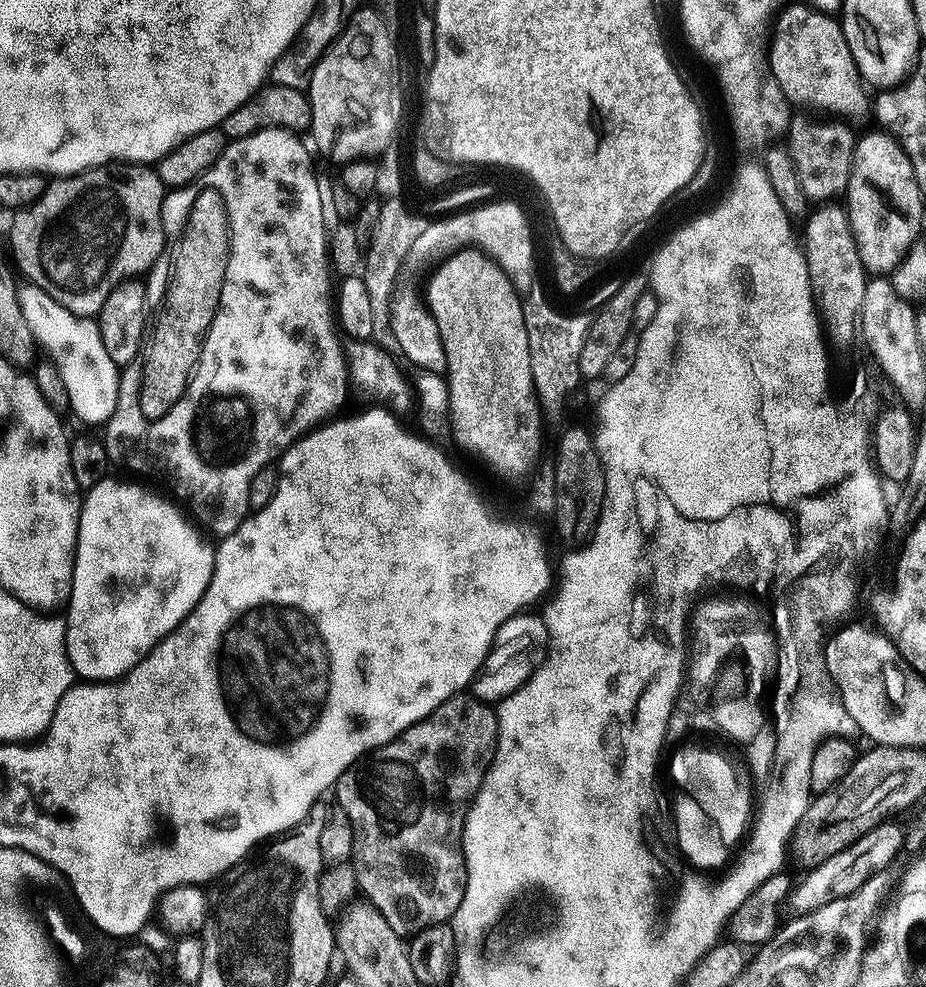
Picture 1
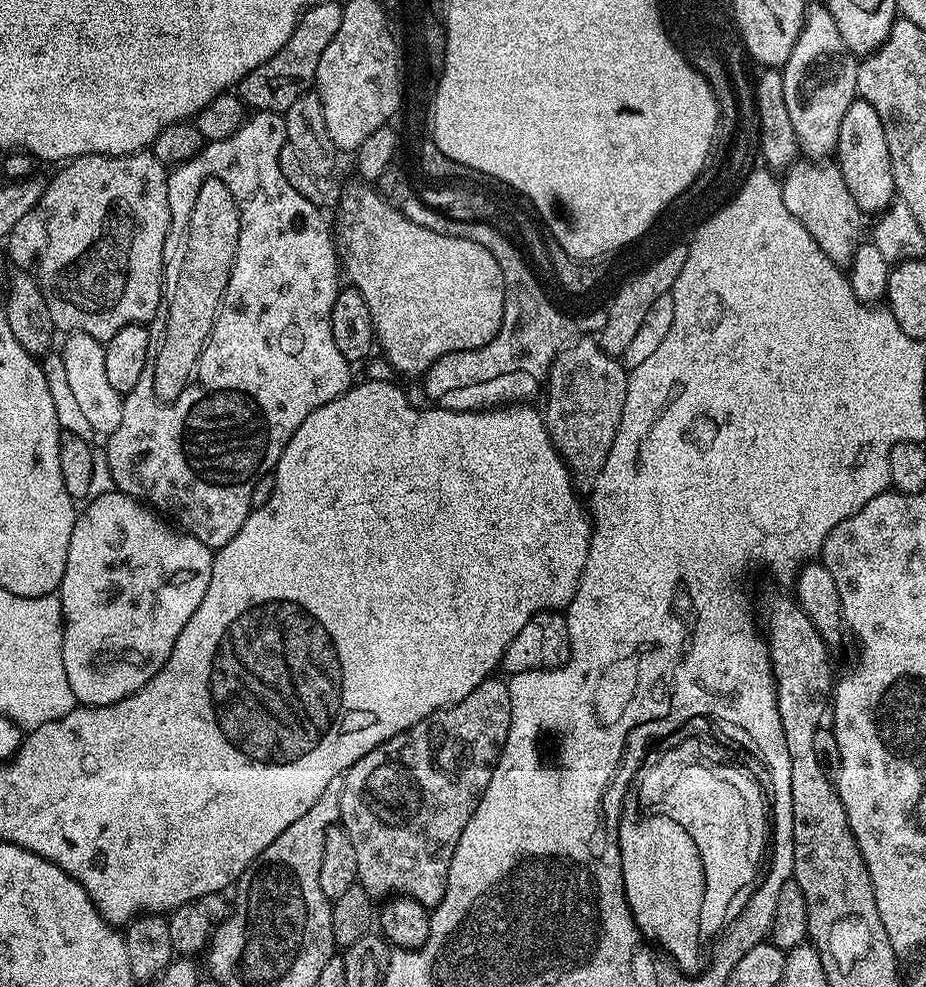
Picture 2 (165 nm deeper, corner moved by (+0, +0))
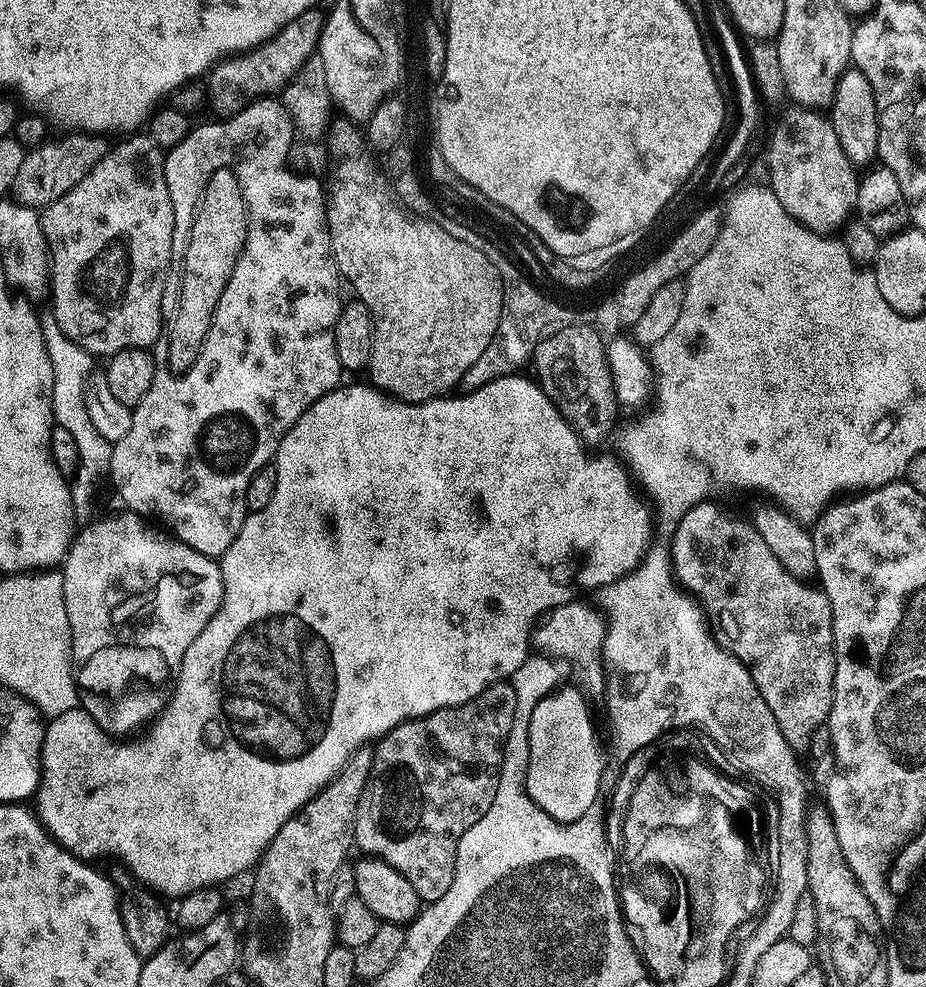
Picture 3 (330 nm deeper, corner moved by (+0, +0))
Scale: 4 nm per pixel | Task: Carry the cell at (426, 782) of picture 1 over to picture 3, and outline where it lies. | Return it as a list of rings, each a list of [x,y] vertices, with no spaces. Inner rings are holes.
[[[511,682],[489,684],[486,690],[482,690],[482,694],[478,694],[478,698],[474,698],[470,702],[462,702],[458,706],[434,710],[428,716],[420,716],[416,720],[405,720],[404,723],[390,729],[387,734],[380,737],[375,745],[370,778],[362,790],[362,798],[358,802],[358,810],[356,811],[354,844],[357,849],[361,848],[359,850],[361,853],[378,856],[390,866],[394,866],[394,870],[398,870],[398,874],[402,874],[402,878],[406,878],[406,882],[410,882],[410,886],[414,886],[421,901],[437,900],[442,898],[442,894],[446,894],[446,890],[450,890],[450,882],[454,882],[454,870],[458,858],[458,842],[462,838],[462,834],[466,834],[466,830],[470,830],[470,826],[474,826],[474,822],[478,822],[478,818],[482,818],[482,814],[486,814],[486,810],[490,810],[490,802],[494,802],[494,794],[498,790],[504,743],[510,734],[510,726],[514,726],[514,710],[518,710],[518,698],[514,694],[514,686]]]

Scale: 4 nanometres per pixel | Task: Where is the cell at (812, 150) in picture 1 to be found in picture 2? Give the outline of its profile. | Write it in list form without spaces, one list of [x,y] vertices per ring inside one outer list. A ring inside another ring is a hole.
[[[809,3],[804,10],[804,25],[794,42],[794,50],[782,65],[782,94],[786,94],[786,111],[790,114],[790,123],[798,134],[799,155],[813,162],[824,162],[835,153],[838,142],[838,130],[842,126],[842,117],[846,110],[857,99],[856,65],[857,57],[842,42],[842,34],[838,34],[838,26],[834,26],[834,18],[830,14],[827,3]]]

